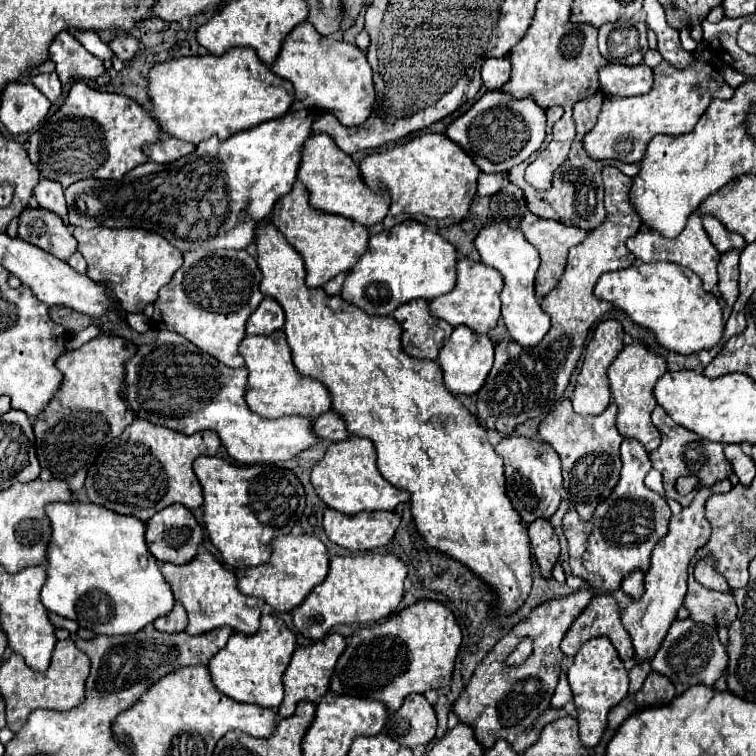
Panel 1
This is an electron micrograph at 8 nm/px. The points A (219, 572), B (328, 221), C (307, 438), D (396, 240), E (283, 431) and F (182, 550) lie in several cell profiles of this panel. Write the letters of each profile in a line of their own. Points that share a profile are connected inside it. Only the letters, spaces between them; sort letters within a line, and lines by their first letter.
A
B
C E
D
F

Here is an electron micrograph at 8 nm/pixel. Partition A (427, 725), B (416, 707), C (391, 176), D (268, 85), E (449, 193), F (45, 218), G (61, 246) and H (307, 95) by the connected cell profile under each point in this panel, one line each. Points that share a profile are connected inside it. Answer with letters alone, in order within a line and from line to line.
A B
C E
D
F G
H

